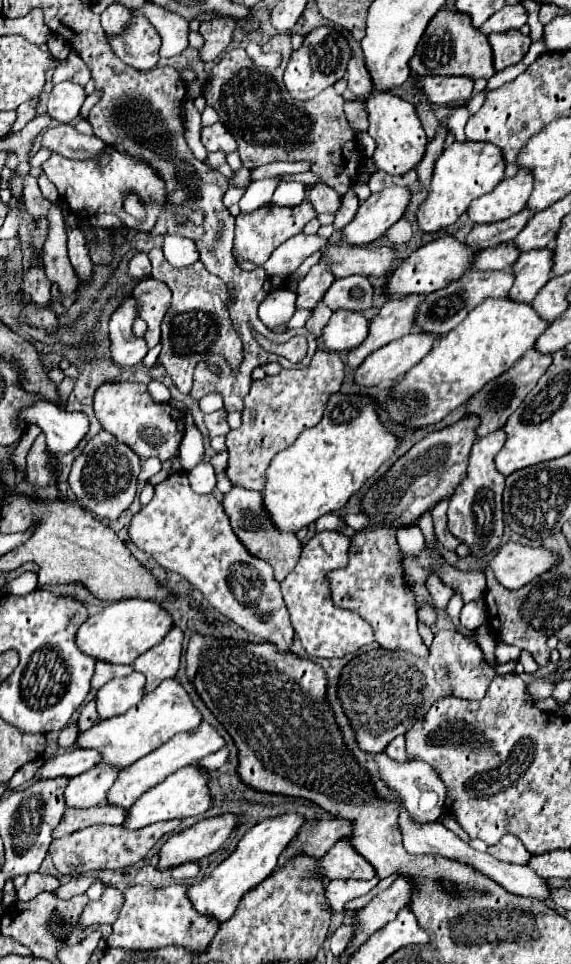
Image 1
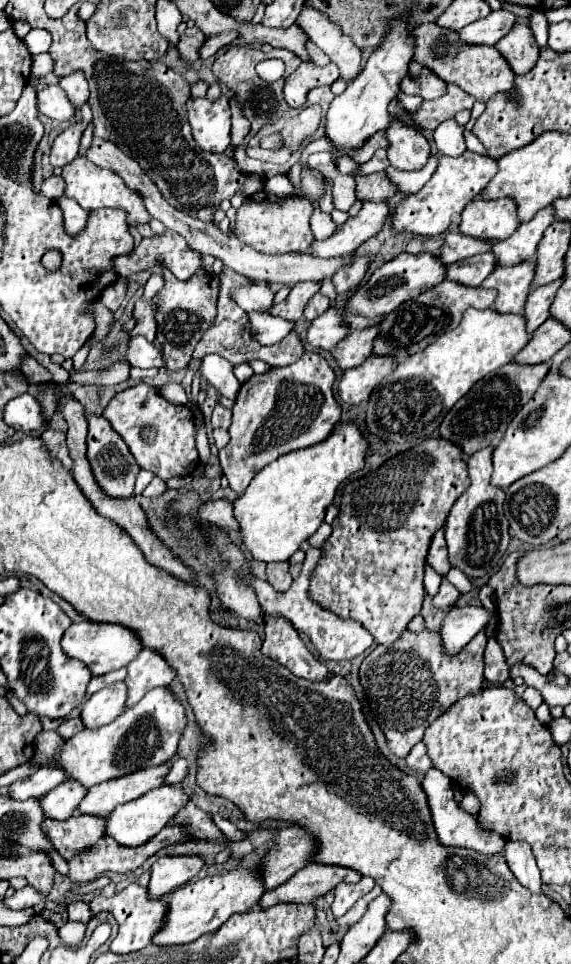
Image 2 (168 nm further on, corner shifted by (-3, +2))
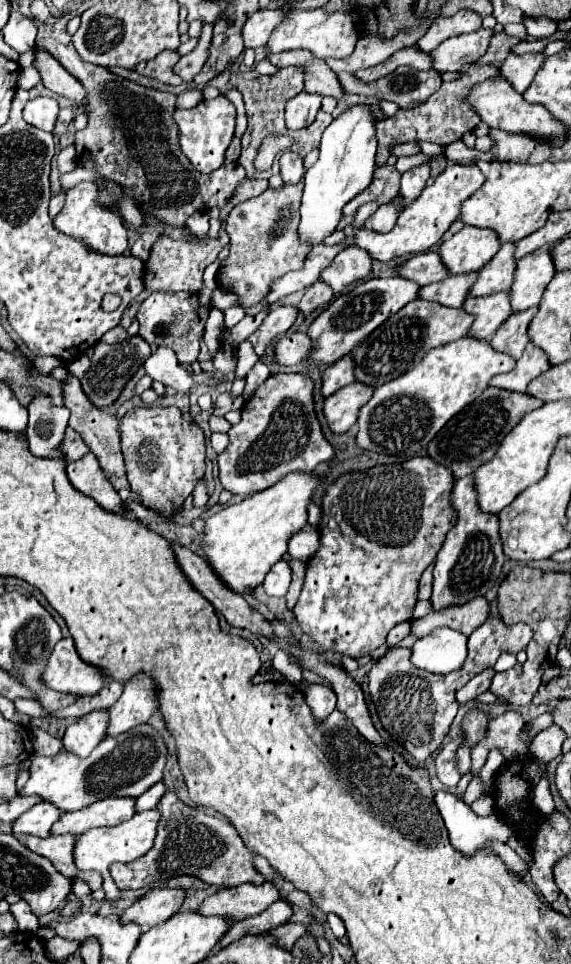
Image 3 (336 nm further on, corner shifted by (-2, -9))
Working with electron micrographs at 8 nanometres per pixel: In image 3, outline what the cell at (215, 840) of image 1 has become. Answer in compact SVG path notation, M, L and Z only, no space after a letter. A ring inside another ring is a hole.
M151 889L143 899L123 911L121 923L137 923L143 931L151 929L179 911L185 899L183 889Z

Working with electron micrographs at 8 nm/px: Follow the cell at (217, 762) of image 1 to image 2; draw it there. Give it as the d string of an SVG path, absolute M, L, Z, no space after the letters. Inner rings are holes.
M176 758L172 764L172 770L166 776L166 784L180 784L188 774L188 762L186 758Z

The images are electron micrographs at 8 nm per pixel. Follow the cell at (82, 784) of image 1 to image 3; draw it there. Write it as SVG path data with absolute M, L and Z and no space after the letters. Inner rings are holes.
M37 803L29 811L25 811L17 821L11 825L11 833L21 839L25 835L47 837L51 825L61 817L61 811L51 803Z

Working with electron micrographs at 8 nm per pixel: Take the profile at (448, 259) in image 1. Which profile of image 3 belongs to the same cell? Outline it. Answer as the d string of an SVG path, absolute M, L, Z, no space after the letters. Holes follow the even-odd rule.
M387 277L387 279L369 279L367 283L361 283L353 287L351 291L341 293L327 309L323 309L315 321L309 325L307 335L313 343L313 353L309 353L307 363L313 367L331 365L333 361L339 361L347 353L351 353L363 339L377 329L387 317L397 313L403 305L417 299L419 285L413 281L407 281L403 277Z

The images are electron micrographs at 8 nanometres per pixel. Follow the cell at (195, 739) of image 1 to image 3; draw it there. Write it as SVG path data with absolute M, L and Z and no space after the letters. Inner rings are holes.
M101 799L81 811L63 813L51 827L51 835L81 835L93 827L113 827L135 815L135 799Z

